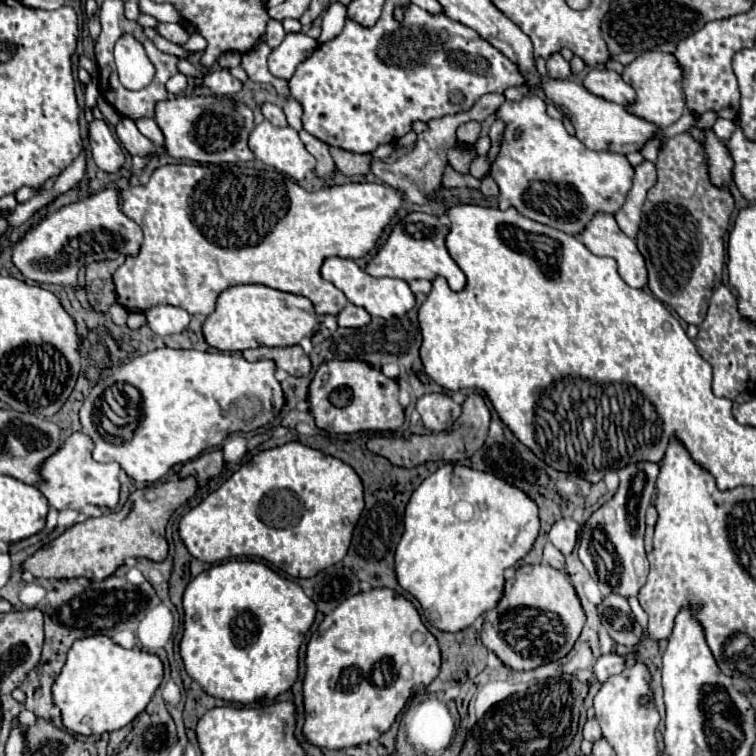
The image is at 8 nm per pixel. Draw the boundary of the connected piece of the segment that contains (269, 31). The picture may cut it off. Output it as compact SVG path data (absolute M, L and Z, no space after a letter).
M270 19L270 21L268 21L268 25L266 25L266 45L270 45L272 49L274 49L274 47L278 47L278 45L282 43L284 35L286 35L286 31L284 31L282 23L280 23L280 21Z

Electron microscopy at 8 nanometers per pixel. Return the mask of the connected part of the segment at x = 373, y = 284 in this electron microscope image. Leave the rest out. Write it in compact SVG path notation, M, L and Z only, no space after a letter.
M328 257L324 263L322 263L322 269L320 269L322 277L330 283L334 283L350 303L358 305L358 307L364 307L372 317L400 317L404 313L408 313L416 299L414 299L414 293L410 291L408 283L402 281L402 279L392 279L392 277L370 277L368 273L364 273L352 259L342 259L342 257Z

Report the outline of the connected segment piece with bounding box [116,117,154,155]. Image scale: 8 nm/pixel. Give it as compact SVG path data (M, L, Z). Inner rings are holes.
M122 117L120 123L116 125L116 135L120 139L120 143L126 147L126 151L130 155L148 155L154 145L150 143L150 139L146 139L134 125L132 119L128 117Z

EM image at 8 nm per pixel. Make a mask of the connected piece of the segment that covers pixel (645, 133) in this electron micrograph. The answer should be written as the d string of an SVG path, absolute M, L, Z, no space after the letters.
M544 79L542 81L542 89L546 93L548 99L552 99L556 103L556 107L572 121L574 129L576 129L576 137L588 147L588 149L596 149L596 151L614 151L614 153L630 153L630 151L640 151L642 145L654 137L654 133L658 131L656 125L636 117L634 113L630 113L626 107L604 101L596 95L592 95L590 91L586 91L586 87L580 81L554 81L554 79Z

